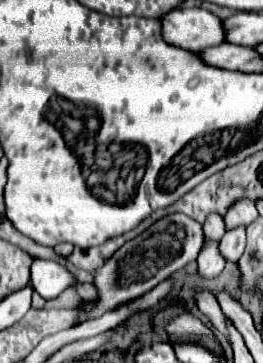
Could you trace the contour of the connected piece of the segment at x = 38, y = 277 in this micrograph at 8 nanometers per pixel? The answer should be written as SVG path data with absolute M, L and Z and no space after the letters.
M36 258L32 264L32 288L44 298L56 298L60 292L64 292L66 288L72 286L76 278L60 264L52 262L52 260L40 260Z

